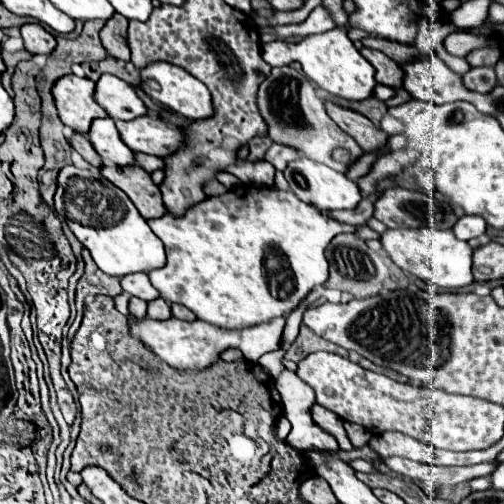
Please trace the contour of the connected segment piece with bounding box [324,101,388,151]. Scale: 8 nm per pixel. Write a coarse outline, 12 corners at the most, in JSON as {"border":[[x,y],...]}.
{"border":[[324,101],[330,117],[364,151],[378,151],[388,135],[362,113]]}

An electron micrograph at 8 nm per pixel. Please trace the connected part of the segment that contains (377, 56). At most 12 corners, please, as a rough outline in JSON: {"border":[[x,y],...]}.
{"border":[[382,51],[360,53],[376,69],[376,81],[402,87],[402,67]]}

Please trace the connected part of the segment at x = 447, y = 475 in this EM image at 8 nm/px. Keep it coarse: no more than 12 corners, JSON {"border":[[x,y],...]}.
{"border":[[386,459],[390,471],[430,485],[458,485],[488,477],[494,463],[434,467]]}

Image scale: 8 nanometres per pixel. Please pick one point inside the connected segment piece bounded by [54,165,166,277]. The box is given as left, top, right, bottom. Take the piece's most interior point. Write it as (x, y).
(105, 221)

